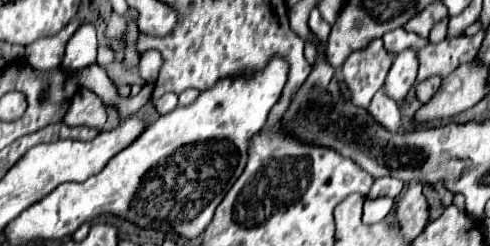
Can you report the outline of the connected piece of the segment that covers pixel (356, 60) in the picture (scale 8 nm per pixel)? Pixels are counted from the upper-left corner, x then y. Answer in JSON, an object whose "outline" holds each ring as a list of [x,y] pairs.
{"outline":[[[375,39],[367,45],[367,49],[355,51],[343,63],[343,79],[353,93],[355,107],[367,107],[371,97],[381,89],[387,69],[391,67],[393,57],[385,53],[383,41]]]}

